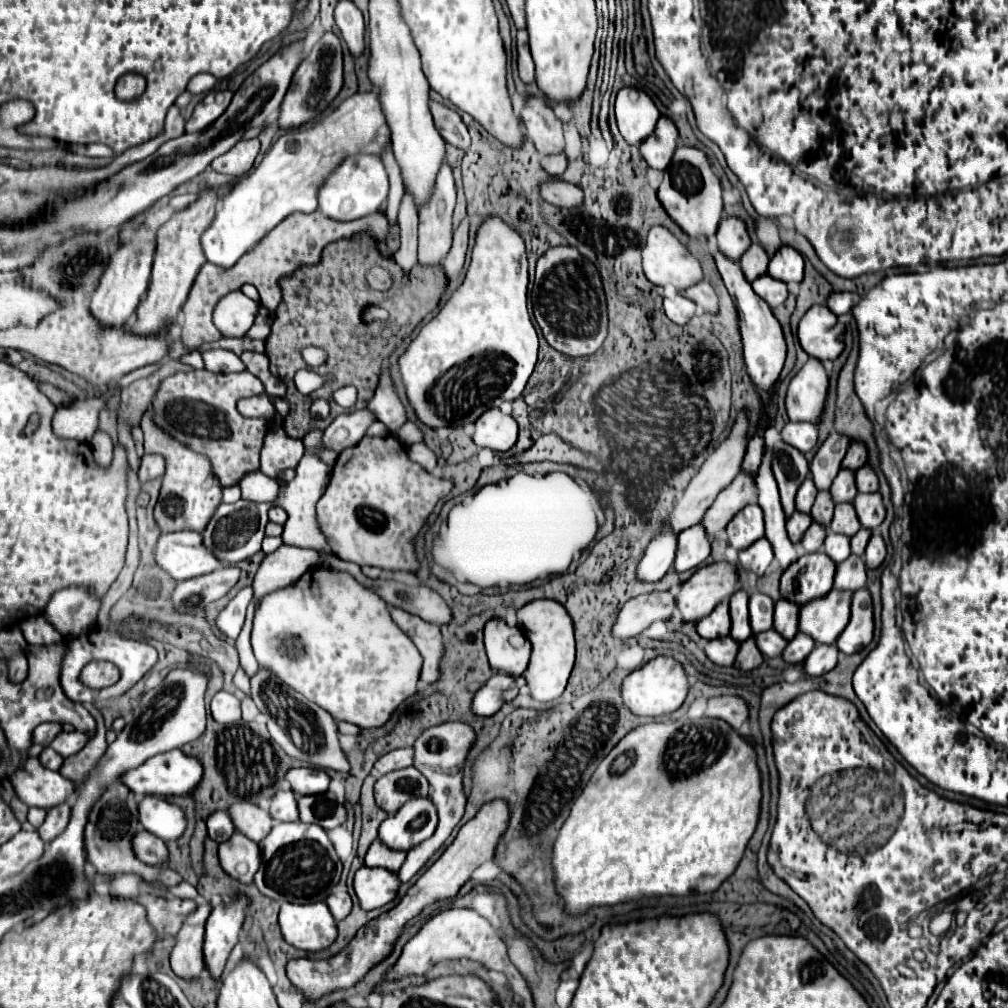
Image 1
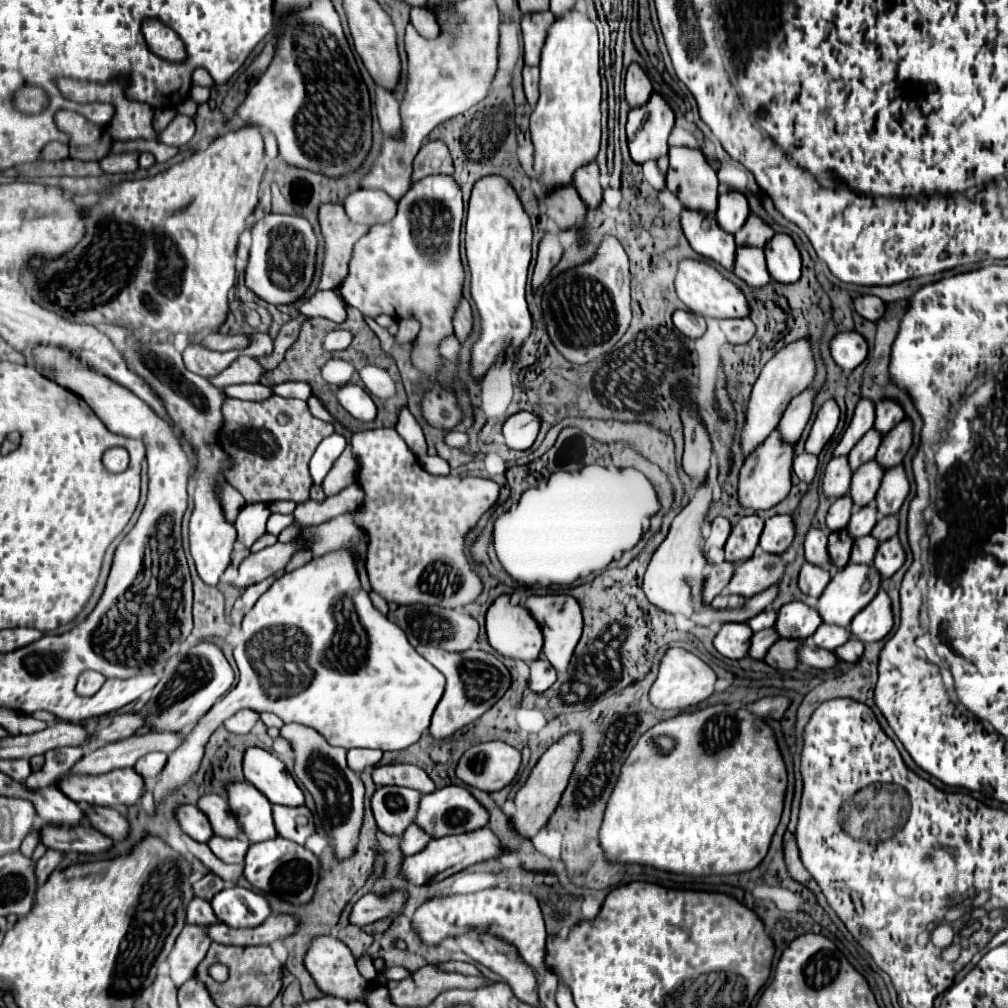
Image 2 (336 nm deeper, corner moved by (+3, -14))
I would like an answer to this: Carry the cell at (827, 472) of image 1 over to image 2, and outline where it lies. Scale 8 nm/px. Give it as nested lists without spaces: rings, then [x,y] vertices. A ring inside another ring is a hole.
[[[859,399],[857,407],[855,407],[855,415],[841,439],[841,443],[837,445],[835,449],[835,457],[837,455],[847,455],[853,445],[873,427],[873,421],[875,421],[875,403],[871,403],[871,399]]]

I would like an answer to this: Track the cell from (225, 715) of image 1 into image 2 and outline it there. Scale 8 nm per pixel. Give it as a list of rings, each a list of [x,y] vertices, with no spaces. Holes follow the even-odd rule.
[[[243,709],[243,711],[237,711],[235,715],[231,715],[231,717],[227,719],[227,723],[223,723],[223,725],[225,725],[231,733],[243,735],[243,733],[249,733],[257,721],[259,721],[259,713],[257,713],[257,711]]]

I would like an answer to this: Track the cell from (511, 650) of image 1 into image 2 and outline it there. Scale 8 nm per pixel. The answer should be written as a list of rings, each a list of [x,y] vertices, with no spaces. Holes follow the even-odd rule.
[[[499,595],[493,605],[487,611],[487,637],[493,649],[497,649],[503,657],[509,659],[521,659],[521,661],[535,661],[541,653],[543,645],[543,633],[539,631],[539,625],[535,619],[531,619],[531,613],[527,613],[521,605],[511,605],[509,595]]]

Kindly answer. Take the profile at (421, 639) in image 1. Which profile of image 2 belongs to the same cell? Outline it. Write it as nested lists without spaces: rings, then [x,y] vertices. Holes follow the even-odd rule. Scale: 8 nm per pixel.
[[[419,645],[417,653],[425,657],[431,665],[435,665],[447,679],[443,699],[439,701],[439,707],[435,709],[431,725],[429,725],[429,733],[433,739],[451,737],[457,729],[479,719],[505,695],[505,691],[511,685],[509,669],[503,665],[501,659],[497,659],[491,653],[485,653],[479,649],[471,649],[465,653],[447,653],[443,649],[429,647],[429,645]]]

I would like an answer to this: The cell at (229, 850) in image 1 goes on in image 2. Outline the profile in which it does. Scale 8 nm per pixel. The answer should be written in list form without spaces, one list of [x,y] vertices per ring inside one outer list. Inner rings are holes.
[[[213,835],[207,845],[225,863],[243,863],[249,849],[249,843],[245,839],[223,839],[217,835]]]

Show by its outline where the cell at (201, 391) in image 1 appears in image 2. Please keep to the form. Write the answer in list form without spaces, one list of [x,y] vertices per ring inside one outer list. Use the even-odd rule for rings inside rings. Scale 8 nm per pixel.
[[[273,395],[263,403],[225,399],[223,417],[225,425],[219,433],[219,443],[233,457],[233,467],[225,471],[229,485],[233,485],[247,503],[305,503],[313,485],[309,459],[317,445],[335,433],[333,425],[313,417],[307,401],[285,399],[279,395]]]

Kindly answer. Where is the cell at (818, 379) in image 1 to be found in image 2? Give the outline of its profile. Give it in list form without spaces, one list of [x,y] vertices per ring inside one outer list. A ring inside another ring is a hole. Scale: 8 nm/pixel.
[[[829,399],[829,401],[825,401],[825,405],[817,413],[817,419],[815,419],[813,429],[809,433],[809,439],[805,443],[805,451],[819,455],[821,449],[825,447],[825,443],[835,433],[837,423],[839,423],[839,407],[833,399]]]

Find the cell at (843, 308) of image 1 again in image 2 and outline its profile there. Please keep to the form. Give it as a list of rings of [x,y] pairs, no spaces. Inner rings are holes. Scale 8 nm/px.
[[[863,295],[855,299],[855,311],[869,321],[879,321],[883,317],[883,307],[885,303],[873,295]]]

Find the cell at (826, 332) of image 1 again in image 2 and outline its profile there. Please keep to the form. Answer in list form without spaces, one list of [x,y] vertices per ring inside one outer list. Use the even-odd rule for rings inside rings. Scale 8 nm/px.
[[[857,331],[839,333],[831,341],[831,355],[843,371],[853,371],[857,365],[861,365],[867,357],[867,351],[867,341]]]

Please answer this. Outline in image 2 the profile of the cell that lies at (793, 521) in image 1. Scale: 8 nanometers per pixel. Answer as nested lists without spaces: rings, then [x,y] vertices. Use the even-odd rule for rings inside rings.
[[[805,563],[801,573],[799,573],[799,587],[801,591],[807,595],[807,597],[813,597],[813,599],[819,599],[823,589],[827,587],[831,575],[829,571],[821,569],[821,567],[815,567],[811,563]]]

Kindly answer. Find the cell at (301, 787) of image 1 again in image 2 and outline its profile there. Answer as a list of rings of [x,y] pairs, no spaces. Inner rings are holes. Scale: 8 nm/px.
[[[249,747],[245,751],[243,775],[245,781],[255,785],[271,803],[303,805],[303,791],[287,773],[283,761],[265,749]]]

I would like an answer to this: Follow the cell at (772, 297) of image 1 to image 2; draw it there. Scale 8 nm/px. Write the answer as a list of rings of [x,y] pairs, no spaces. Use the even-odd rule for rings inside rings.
[[[737,247],[733,273],[753,287],[761,287],[771,281],[771,275],[765,267],[763,249],[755,249],[755,247]]]

